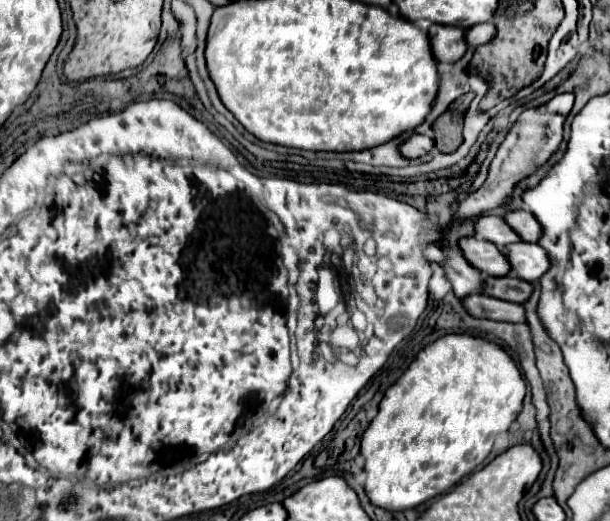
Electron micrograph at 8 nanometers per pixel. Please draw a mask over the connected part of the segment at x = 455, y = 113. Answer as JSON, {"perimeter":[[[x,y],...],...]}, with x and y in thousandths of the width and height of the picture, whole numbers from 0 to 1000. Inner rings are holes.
{"perimeter":[[[756,194],[739,198],[739,205],[710,236],[713,251],[713,286],[723,294],[743,294],[756,278],[759,248],[759,205]]]}

